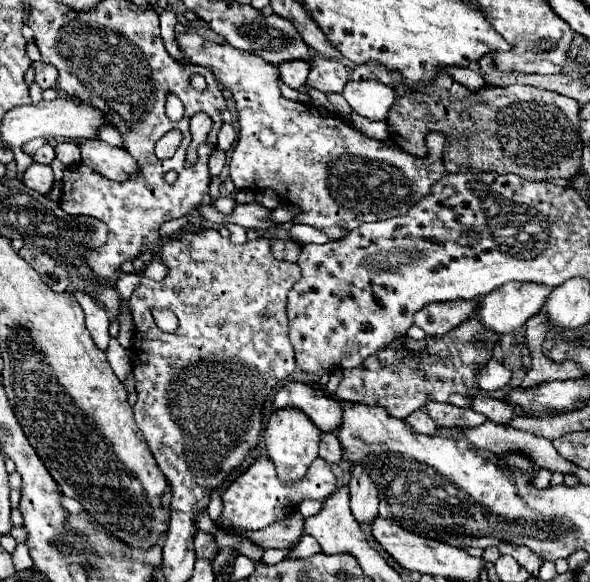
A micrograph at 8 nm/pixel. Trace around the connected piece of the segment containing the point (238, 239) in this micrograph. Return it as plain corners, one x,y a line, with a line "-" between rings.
226,222
224,226
230,232
230,242
232,244
244,244
246,242
246,230
242,226
236,226
236,224
230,224
230,222

